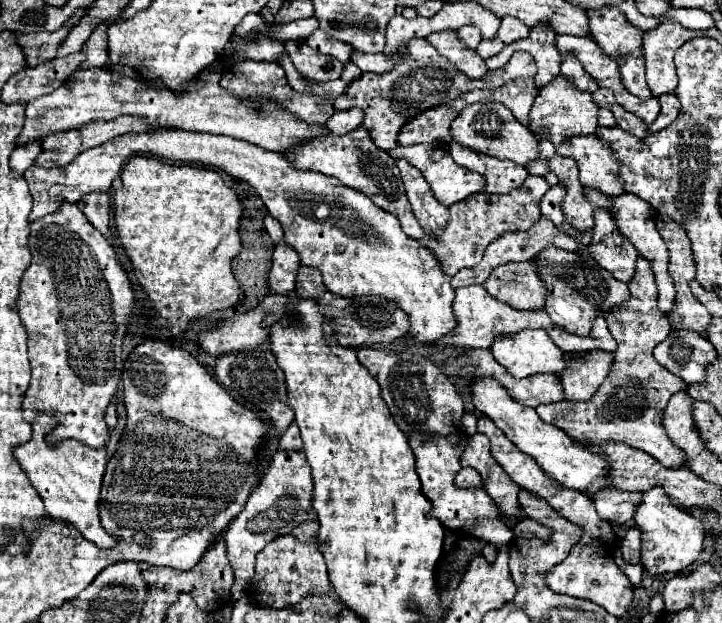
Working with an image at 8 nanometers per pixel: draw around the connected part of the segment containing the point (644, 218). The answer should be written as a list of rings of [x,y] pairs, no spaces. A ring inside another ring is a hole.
[[[584,187],[584,197],[588,199],[588,203],[594,207],[594,209],[608,209],[610,215],[614,217],[616,221],[616,227],[618,231],[630,239],[630,243],[638,249],[640,257],[644,257],[646,261],[650,261],[652,265],[652,273],[656,277],[656,285],[658,285],[658,305],[660,305],[660,311],[662,313],[672,313],[674,309],[674,301],[676,301],[676,291],[674,291],[674,283],[672,283],[672,277],[668,273],[668,249],[654,225],[654,209],[646,203],[646,201],[640,201],[640,197],[632,197],[630,193],[622,193],[618,197],[610,197],[610,195],[604,195],[600,193],[598,189],[594,187]]]

